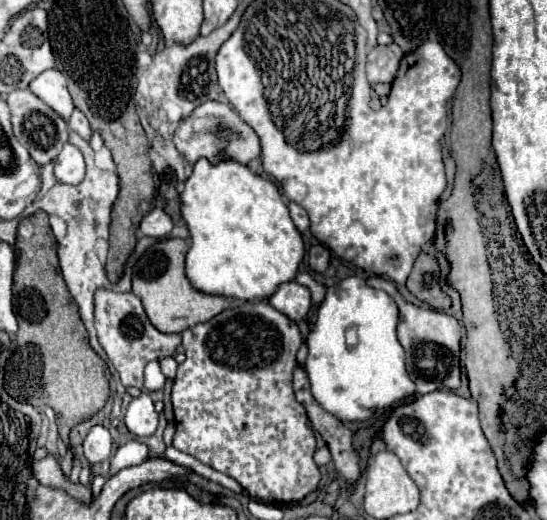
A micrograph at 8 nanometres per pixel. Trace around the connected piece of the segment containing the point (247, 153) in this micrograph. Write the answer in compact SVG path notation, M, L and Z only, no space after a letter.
M210 101L196 107L174 133L174 145L186 159L186 163L194 165L198 159L208 159L212 165L220 161L238 161L242 165L250 165L252 159L260 157L260 139L256 131L226 103Z

